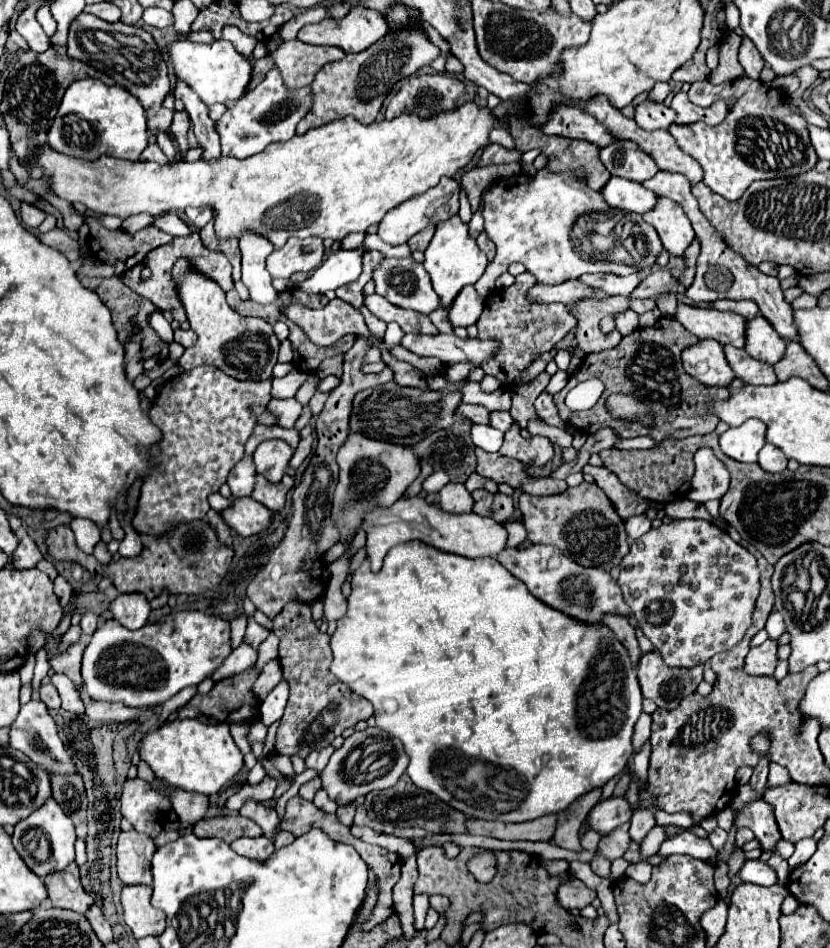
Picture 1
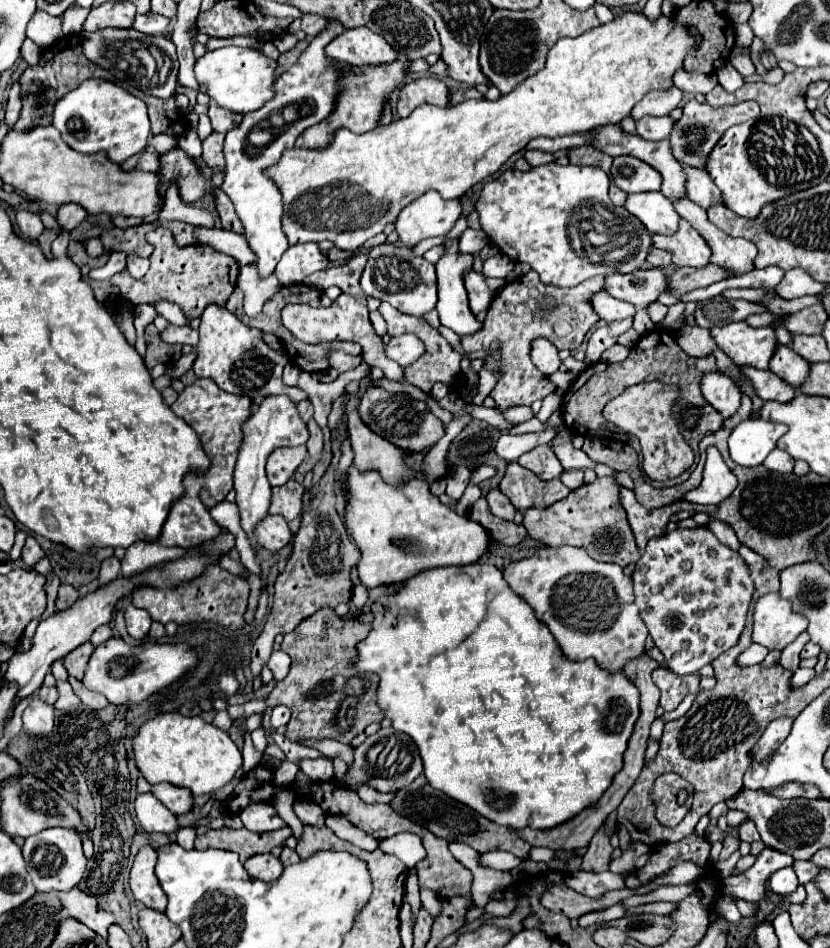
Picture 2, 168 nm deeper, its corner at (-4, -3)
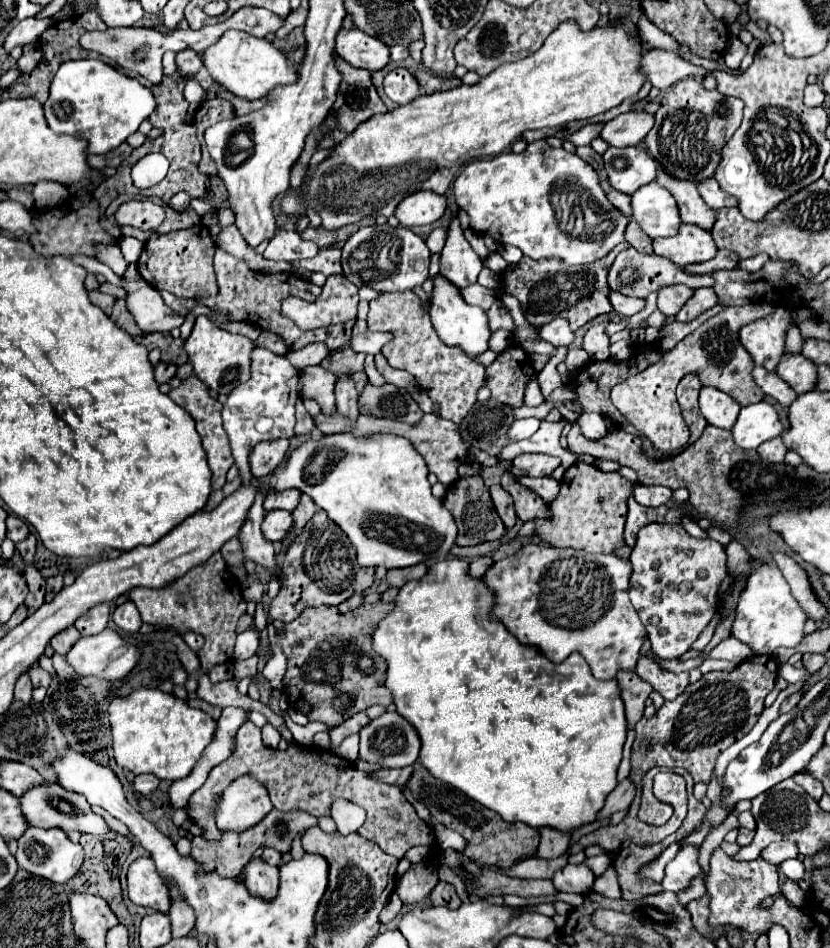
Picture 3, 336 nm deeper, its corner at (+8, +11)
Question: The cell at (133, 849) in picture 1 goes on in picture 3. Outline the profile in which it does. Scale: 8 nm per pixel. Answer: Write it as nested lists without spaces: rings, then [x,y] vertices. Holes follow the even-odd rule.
[[[147,855],[139,857],[129,865],[127,887],[129,887],[129,899],[135,905],[167,913],[171,905],[171,897],[167,887],[155,873],[155,865],[151,863],[151,857]]]

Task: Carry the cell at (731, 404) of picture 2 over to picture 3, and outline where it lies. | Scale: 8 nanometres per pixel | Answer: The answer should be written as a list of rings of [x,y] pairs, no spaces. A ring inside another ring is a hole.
[[[701,387],[699,409],[701,409],[703,417],[707,419],[707,423],[717,425],[721,429],[731,429],[737,413],[739,413],[739,407],[741,405],[731,395],[723,393],[721,389]]]

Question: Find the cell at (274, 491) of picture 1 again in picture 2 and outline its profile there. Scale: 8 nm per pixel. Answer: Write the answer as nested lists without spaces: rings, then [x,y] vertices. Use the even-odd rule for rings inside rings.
[[[289,481],[287,485],[273,487],[273,499],[271,499],[269,513],[271,515],[283,515],[287,521],[301,517],[303,493],[305,493],[305,487],[297,481]]]

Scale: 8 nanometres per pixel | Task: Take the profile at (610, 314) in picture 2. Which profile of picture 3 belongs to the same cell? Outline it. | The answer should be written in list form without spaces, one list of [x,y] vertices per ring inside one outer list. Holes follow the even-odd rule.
[[[613,289],[609,291],[609,303],[611,303],[613,311],[619,313],[619,315],[623,315],[623,317],[629,317],[629,315],[641,311],[643,305],[645,305],[643,299],[627,297],[627,295],[623,295],[623,293],[619,293],[619,291],[613,291]]]

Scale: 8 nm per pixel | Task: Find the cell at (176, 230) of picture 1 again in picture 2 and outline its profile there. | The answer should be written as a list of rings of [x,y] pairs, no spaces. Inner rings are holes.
[[[197,227],[195,231],[197,241],[211,245],[215,251],[221,251],[225,255],[231,255],[239,267],[245,265],[253,265],[255,263],[255,253],[251,251],[247,239],[239,233],[233,231],[223,231],[223,229],[205,229],[205,227]]]

